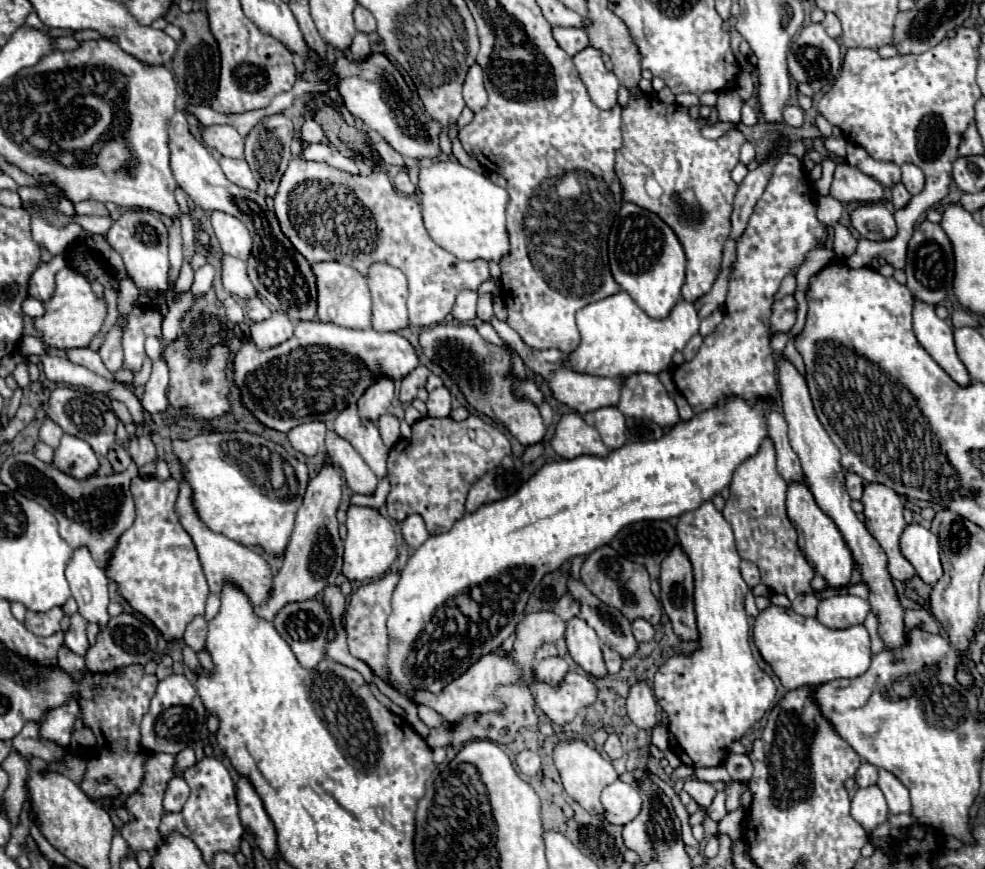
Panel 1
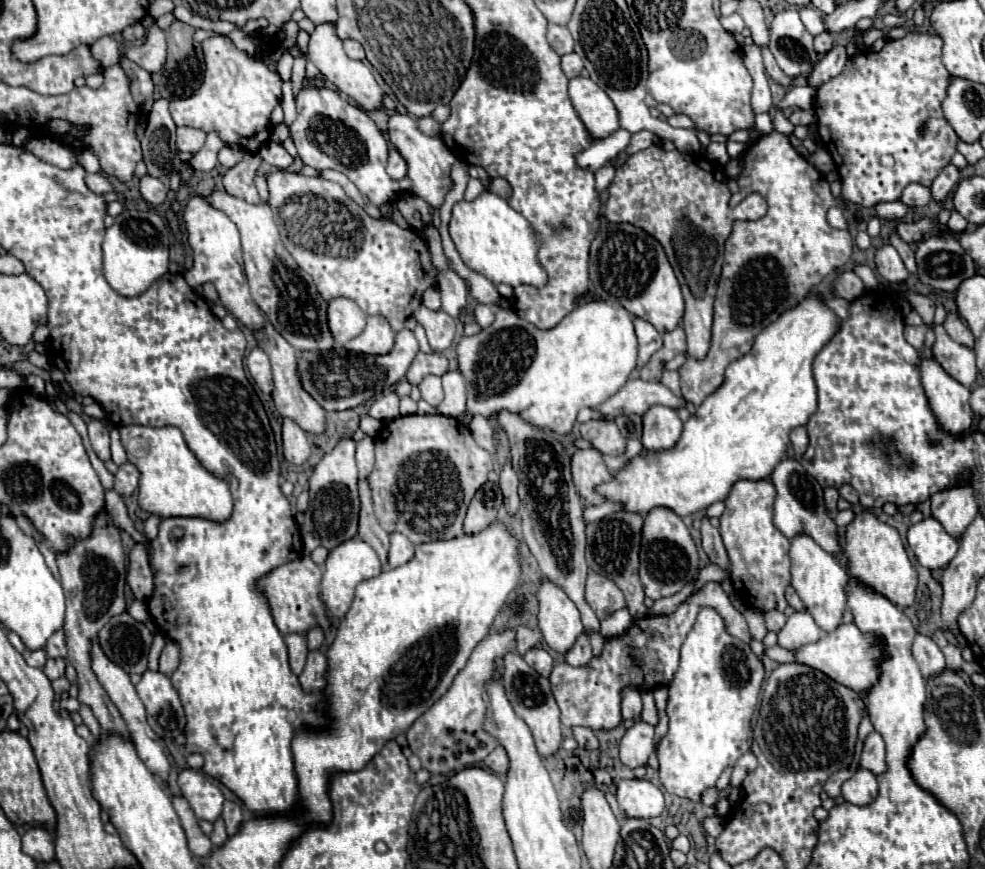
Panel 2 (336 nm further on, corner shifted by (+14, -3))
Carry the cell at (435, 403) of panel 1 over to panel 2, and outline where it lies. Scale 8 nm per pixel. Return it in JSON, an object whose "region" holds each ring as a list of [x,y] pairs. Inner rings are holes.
{"region":[[[436,375],[424,377],[422,383],[418,385],[418,389],[422,393],[422,399],[428,401],[432,407],[440,405],[440,401],[444,399],[444,391],[442,391],[442,385],[440,385],[440,377],[436,377]]]}

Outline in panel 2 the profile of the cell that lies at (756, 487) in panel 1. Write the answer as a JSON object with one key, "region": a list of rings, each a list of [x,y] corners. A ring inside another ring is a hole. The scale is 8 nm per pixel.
{"region":[[[738,481],[720,517],[720,535],[728,551],[730,579],[740,599],[754,609],[784,611],[788,607],[784,589],[790,585],[790,541],[772,523],[772,503],[776,489],[770,481]]]}

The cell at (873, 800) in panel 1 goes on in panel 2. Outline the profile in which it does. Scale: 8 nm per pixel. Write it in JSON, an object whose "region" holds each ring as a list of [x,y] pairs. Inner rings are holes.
{"region":[[[858,769],[844,785],[842,785],[842,797],[848,803],[854,805],[868,805],[876,799],[878,795],[878,785],[876,785],[876,775],[870,773],[868,769]]]}

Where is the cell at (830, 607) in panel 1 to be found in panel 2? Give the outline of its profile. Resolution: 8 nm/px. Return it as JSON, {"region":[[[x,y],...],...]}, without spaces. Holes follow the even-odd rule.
{"region":[[[794,613],[788,617],[786,625],[778,631],[778,645],[786,649],[798,649],[802,645],[814,643],[822,637],[822,631],[814,623],[810,613]]]}

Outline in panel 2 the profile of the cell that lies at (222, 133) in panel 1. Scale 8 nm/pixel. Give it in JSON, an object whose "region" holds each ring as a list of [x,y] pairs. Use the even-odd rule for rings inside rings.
{"region":[[[178,127],[176,131],[176,147],[178,151],[186,153],[198,153],[206,141],[206,133],[194,127]]]}

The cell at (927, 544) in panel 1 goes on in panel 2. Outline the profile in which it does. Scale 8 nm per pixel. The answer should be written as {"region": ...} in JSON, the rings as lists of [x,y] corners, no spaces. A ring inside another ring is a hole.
{"region":[[[932,515],[910,527],[908,543],[918,561],[932,571],[948,565],[960,547],[960,541],[950,535]]]}

